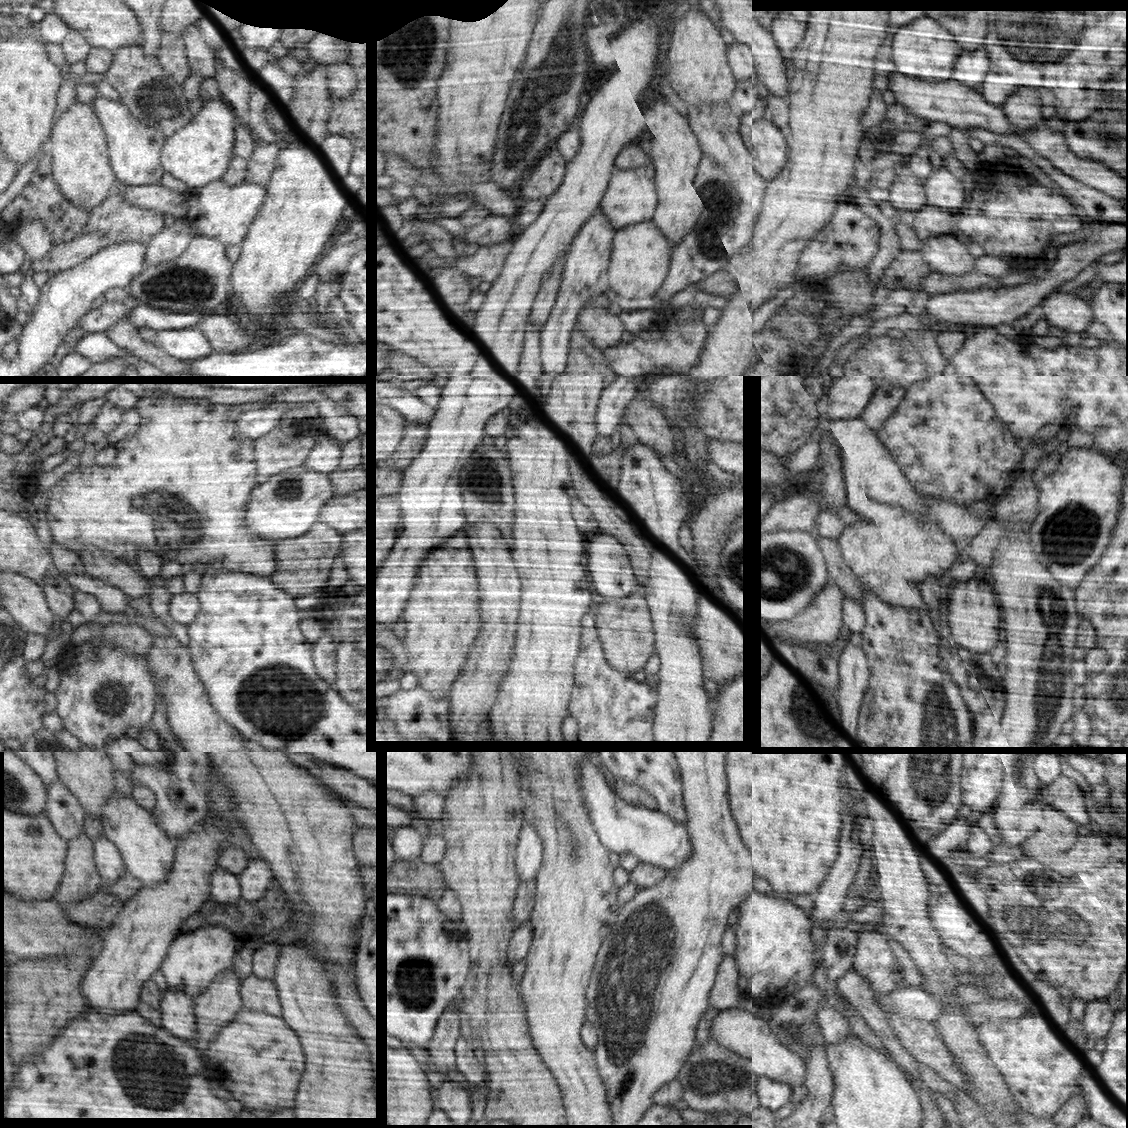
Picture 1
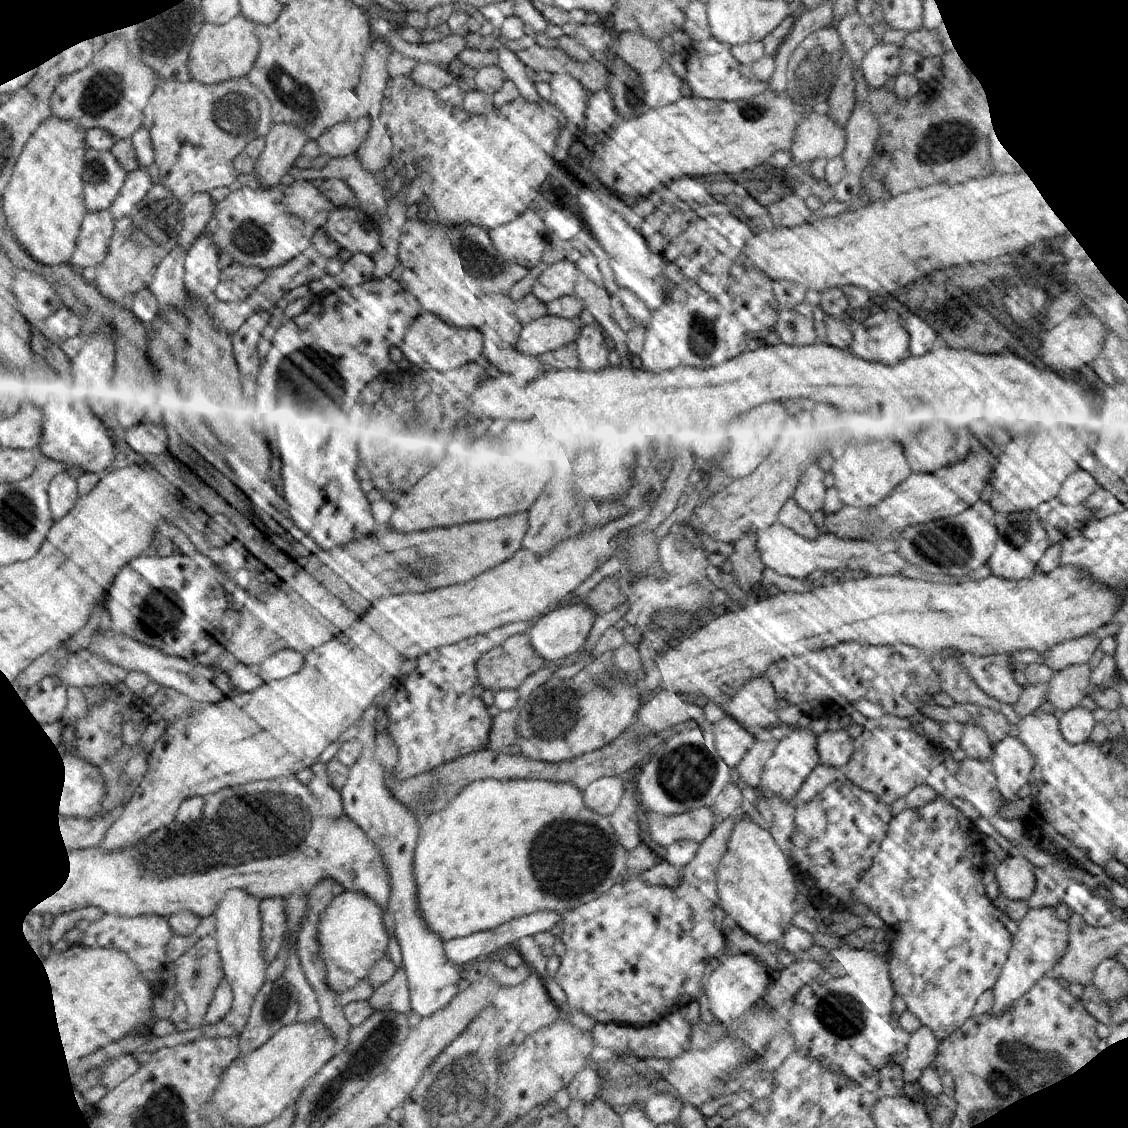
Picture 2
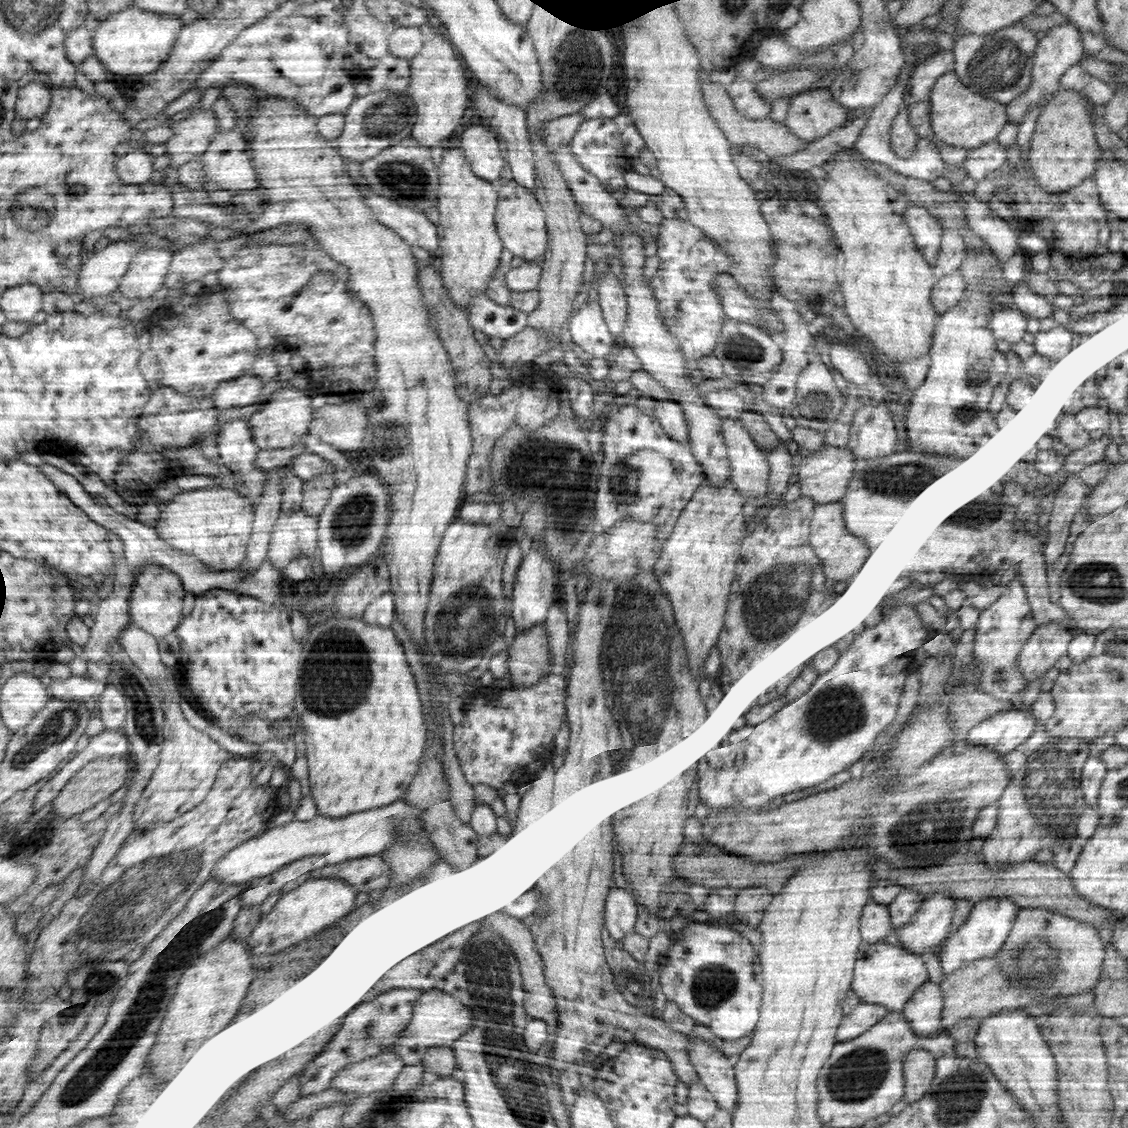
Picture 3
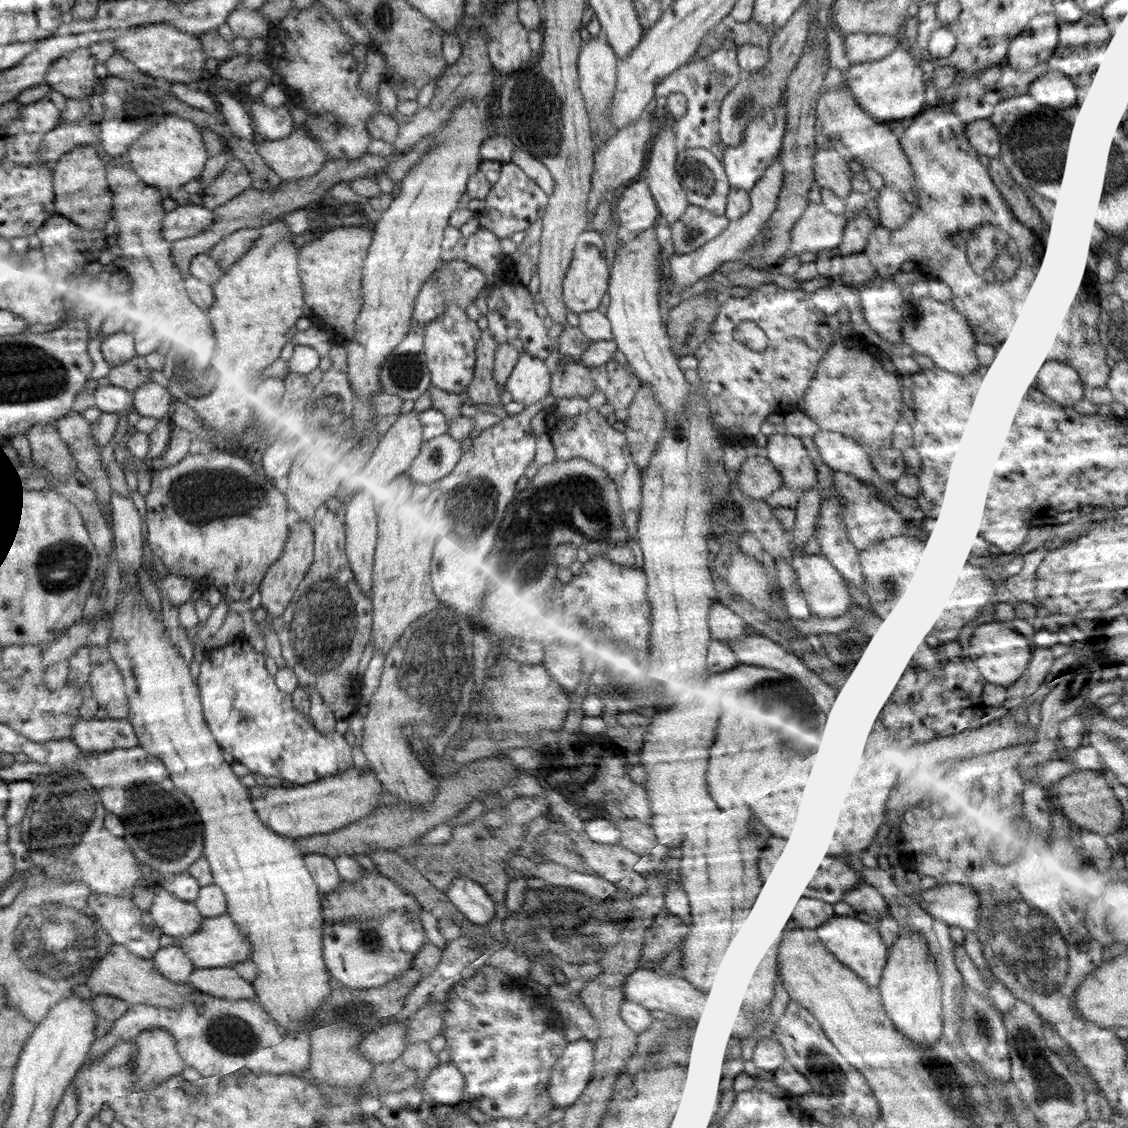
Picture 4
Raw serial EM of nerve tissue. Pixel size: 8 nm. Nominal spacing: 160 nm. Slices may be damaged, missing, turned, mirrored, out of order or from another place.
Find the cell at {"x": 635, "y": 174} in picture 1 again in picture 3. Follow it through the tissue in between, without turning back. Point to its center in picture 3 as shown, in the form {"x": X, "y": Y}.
{"x": 483, "y": 151}

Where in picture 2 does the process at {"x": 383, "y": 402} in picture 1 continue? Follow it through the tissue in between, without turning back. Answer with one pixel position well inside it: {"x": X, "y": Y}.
{"x": 592, "y": 355}

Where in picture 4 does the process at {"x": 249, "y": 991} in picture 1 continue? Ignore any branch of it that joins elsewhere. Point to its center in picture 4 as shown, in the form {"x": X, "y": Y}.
{"x": 223, "y": 983}

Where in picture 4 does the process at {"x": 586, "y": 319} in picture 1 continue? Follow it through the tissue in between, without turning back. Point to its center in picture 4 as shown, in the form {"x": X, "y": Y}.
{"x": 594, "y": 325}

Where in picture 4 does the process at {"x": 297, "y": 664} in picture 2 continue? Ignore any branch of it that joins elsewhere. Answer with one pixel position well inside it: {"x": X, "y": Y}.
{"x": 466, "y": 894}

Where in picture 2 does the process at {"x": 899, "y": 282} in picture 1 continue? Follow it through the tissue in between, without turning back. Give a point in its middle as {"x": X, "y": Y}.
{"x": 994, "y": 723}

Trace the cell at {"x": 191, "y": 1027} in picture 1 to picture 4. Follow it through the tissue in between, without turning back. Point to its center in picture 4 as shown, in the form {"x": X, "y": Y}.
{"x": 171, "y": 963}

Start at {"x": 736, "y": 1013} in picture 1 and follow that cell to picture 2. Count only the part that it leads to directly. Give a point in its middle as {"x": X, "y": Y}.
{"x": 238, "y": 937}

